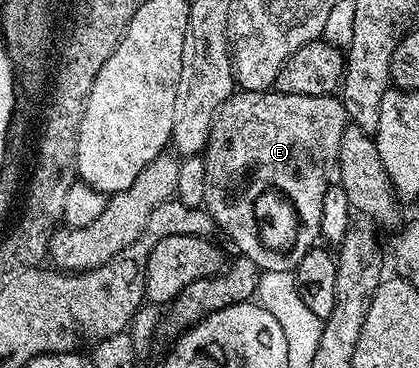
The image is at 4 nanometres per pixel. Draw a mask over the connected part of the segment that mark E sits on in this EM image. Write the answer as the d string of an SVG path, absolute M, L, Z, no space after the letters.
M236 91L218 108L204 150L204 208L215 226L223 229L227 239L238 248L237 252L252 259L261 272L293 272L298 264L297 252L304 254L319 244L324 195L331 184L341 136L347 126L346 108L334 95L313 97L277 91Z

